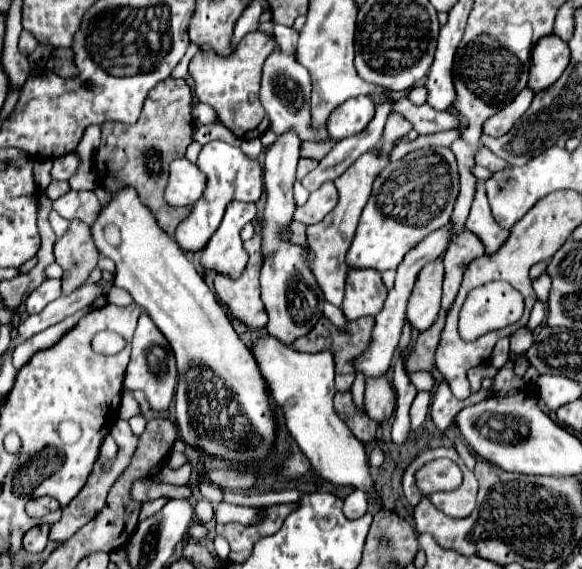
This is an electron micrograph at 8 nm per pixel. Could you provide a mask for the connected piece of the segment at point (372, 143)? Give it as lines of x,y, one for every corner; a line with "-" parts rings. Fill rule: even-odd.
391,99
377,105
375,117
367,125
367,129
363,129
353,137
345,137
337,141
335,147
319,161
319,165
301,179
303,187
307,191
319,189
325,181
333,181
335,177
339,177
359,155
363,155
369,149
375,149
381,141
381,131
389,113
391,113

